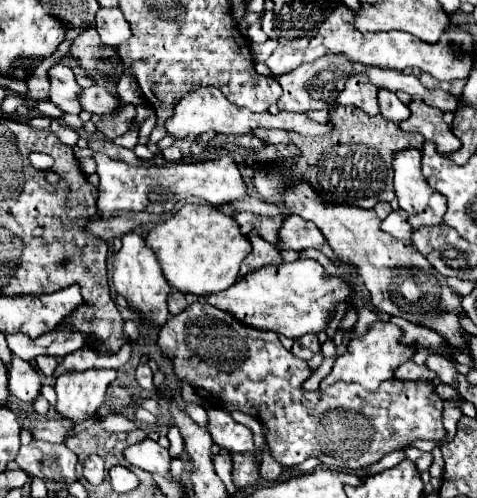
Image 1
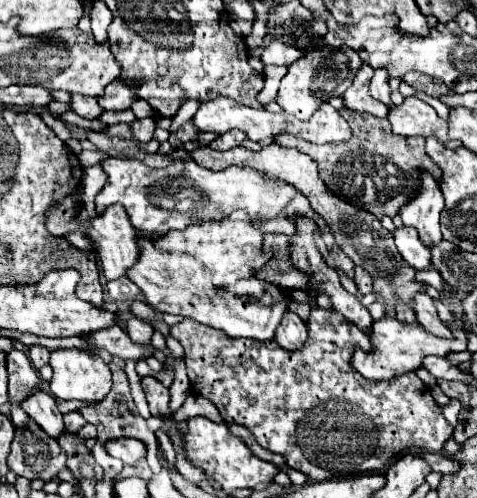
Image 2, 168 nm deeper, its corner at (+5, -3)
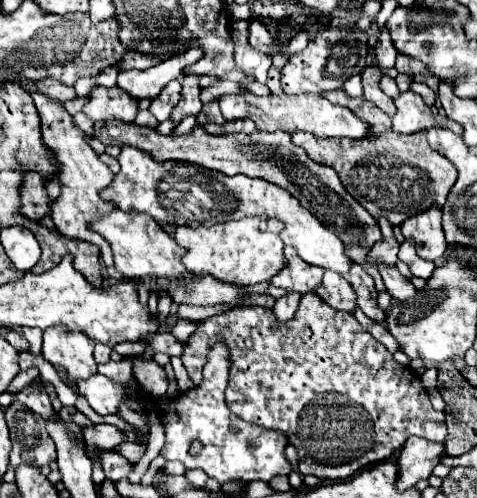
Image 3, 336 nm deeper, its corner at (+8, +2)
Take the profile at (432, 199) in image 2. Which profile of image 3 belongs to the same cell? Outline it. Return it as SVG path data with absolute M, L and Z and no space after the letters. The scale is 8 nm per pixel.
M436 205L420 215L406 219L400 225L400 231L406 239L412 239L416 243L416 251L422 259L438 263L448 249L442 231L442 213L440 209L436 209Z

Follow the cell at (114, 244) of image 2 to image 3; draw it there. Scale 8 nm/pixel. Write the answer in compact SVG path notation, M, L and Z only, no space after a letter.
M36 89L30 91L38 115L40 115L40 129L42 129L42 137L44 137L44 145L48 145L48 149L54 155L56 161L56 177L62 185L60 197L52 203L52 221L56 225L56 229L68 237L74 239L84 239L88 243L100 245L102 251L102 259L106 263L106 267L114 267L114 259L112 259L112 251L110 245L104 241L104 237L100 237L98 233L90 231L90 221L94 221L98 215L104 215L108 211L114 209L112 203L106 203L100 199L100 191L114 179L114 173L108 169L106 163L102 163L98 159L98 155L94 153L94 149L86 143L86 135L80 127L76 127L72 115L66 111L66 107L58 101L52 101L50 97L38 93Z

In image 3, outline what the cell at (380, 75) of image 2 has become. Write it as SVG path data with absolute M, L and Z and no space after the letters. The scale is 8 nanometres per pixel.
M386 27L380 29L380 35L378 35L378 43L376 43L376 49L374 49L376 57L378 57L378 69L384 71L384 69L390 69L394 67L394 61L396 61L396 47L392 45L392 37L388 33Z

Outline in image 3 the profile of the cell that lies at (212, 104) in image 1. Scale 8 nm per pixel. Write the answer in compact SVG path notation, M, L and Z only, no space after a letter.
M238 93L238 95L224 95L220 99L220 109L226 121L234 119L244 119L250 117L258 129L262 131L286 131L286 133L296 133L296 131L310 131L316 133L318 137L346 137L346 139L366 139L370 137L370 123L354 115L350 109L332 105L328 99L322 95L304 95L304 97L292 97L292 95L250 95L250 93Z

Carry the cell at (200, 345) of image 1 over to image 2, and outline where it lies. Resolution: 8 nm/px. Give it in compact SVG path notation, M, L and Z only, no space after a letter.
M311 306L309 338L297 352L287 352L273 340L255 342L249 338L227 338L221 330L203 326L191 318L171 326L171 336L185 348L187 376L193 392L211 400L225 422L247 426L263 448L281 454L287 466L307 474L315 482L383 470L395 456L413 448L441 452L443 444L453 434L453 428L433 400L429 386L425 386L417 374L403 374L387 382L371 382L349 366L353 348L361 346L367 350L371 348L371 342L363 330L335 310Z

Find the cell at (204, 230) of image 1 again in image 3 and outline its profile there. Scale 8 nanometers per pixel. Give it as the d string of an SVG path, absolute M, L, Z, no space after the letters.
M244 217L240 221L228 221L222 225L206 227L176 227L174 239L188 251L188 271L192 273L208 273L218 281L236 281L238 285L256 285L268 283L280 269L286 265L284 243L280 239L280 231L284 225L270 219L262 223L258 217Z

